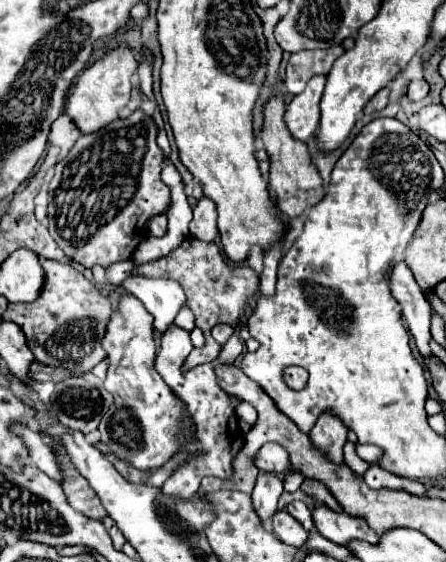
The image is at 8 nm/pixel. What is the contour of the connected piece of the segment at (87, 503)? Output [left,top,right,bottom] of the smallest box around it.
[48,439,106,521]

